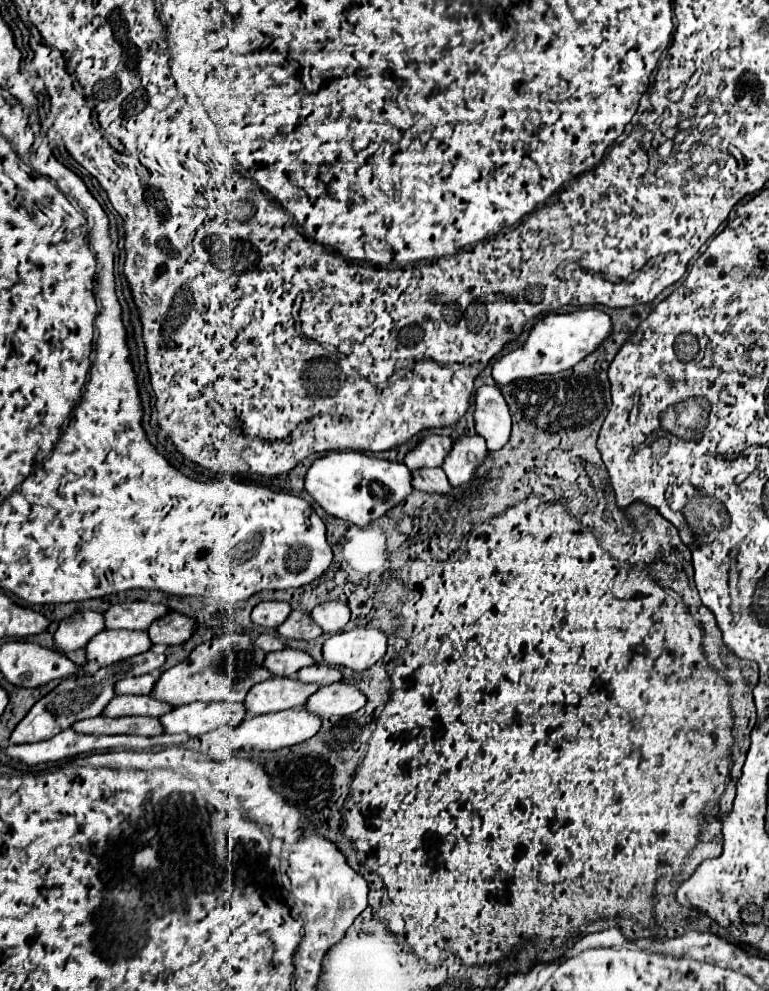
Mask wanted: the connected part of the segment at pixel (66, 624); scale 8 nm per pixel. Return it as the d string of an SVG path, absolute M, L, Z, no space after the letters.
M79 612L59 622L59 628L55 632L55 644L63 654L67 654L71 650L83 648L95 634L103 630L105 620L101 612Z

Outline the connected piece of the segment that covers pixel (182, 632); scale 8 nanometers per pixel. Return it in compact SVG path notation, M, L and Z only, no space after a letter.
M167 612L167 616L155 620L147 632L153 644L185 644L195 632L195 620L179 612Z

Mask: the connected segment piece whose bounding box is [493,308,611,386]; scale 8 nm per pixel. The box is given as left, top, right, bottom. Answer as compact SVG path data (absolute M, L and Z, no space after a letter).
M595 308L575 310L571 314L547 314L545 318L535 320L521 348L503 354L493 364L493 380L499 386L505 386L517 378L557 374L569 370L577 362L581 362L587 354L591 354L609 334L611 334L611 318L605 312Z

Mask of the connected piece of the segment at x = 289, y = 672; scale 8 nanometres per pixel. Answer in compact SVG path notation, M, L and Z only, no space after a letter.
M293 648L271 652L267 654L265 660L265 668L273 676L295 676L303 666L311 666L311 664L315 664L315 660L307 652Z

